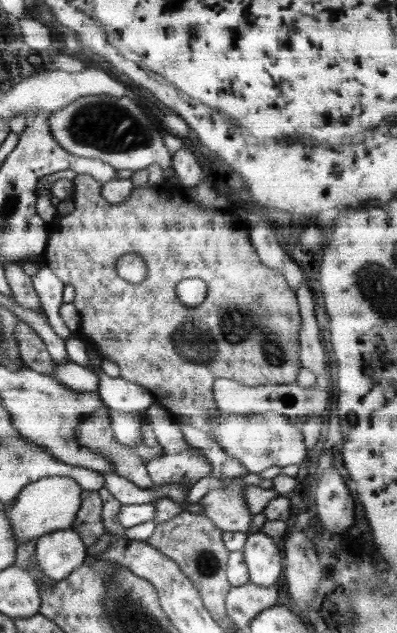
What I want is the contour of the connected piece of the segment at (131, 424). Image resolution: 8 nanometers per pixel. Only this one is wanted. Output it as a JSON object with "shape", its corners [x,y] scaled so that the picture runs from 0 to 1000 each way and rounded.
{"shape":[[[272,646],[277,676],[285,682],[287,695],[325,706],[360,703],[355,675],[360,673],[363,660],[368,660],[368,649],[368,646],[360,646],[345,651],[310,652]]]}

